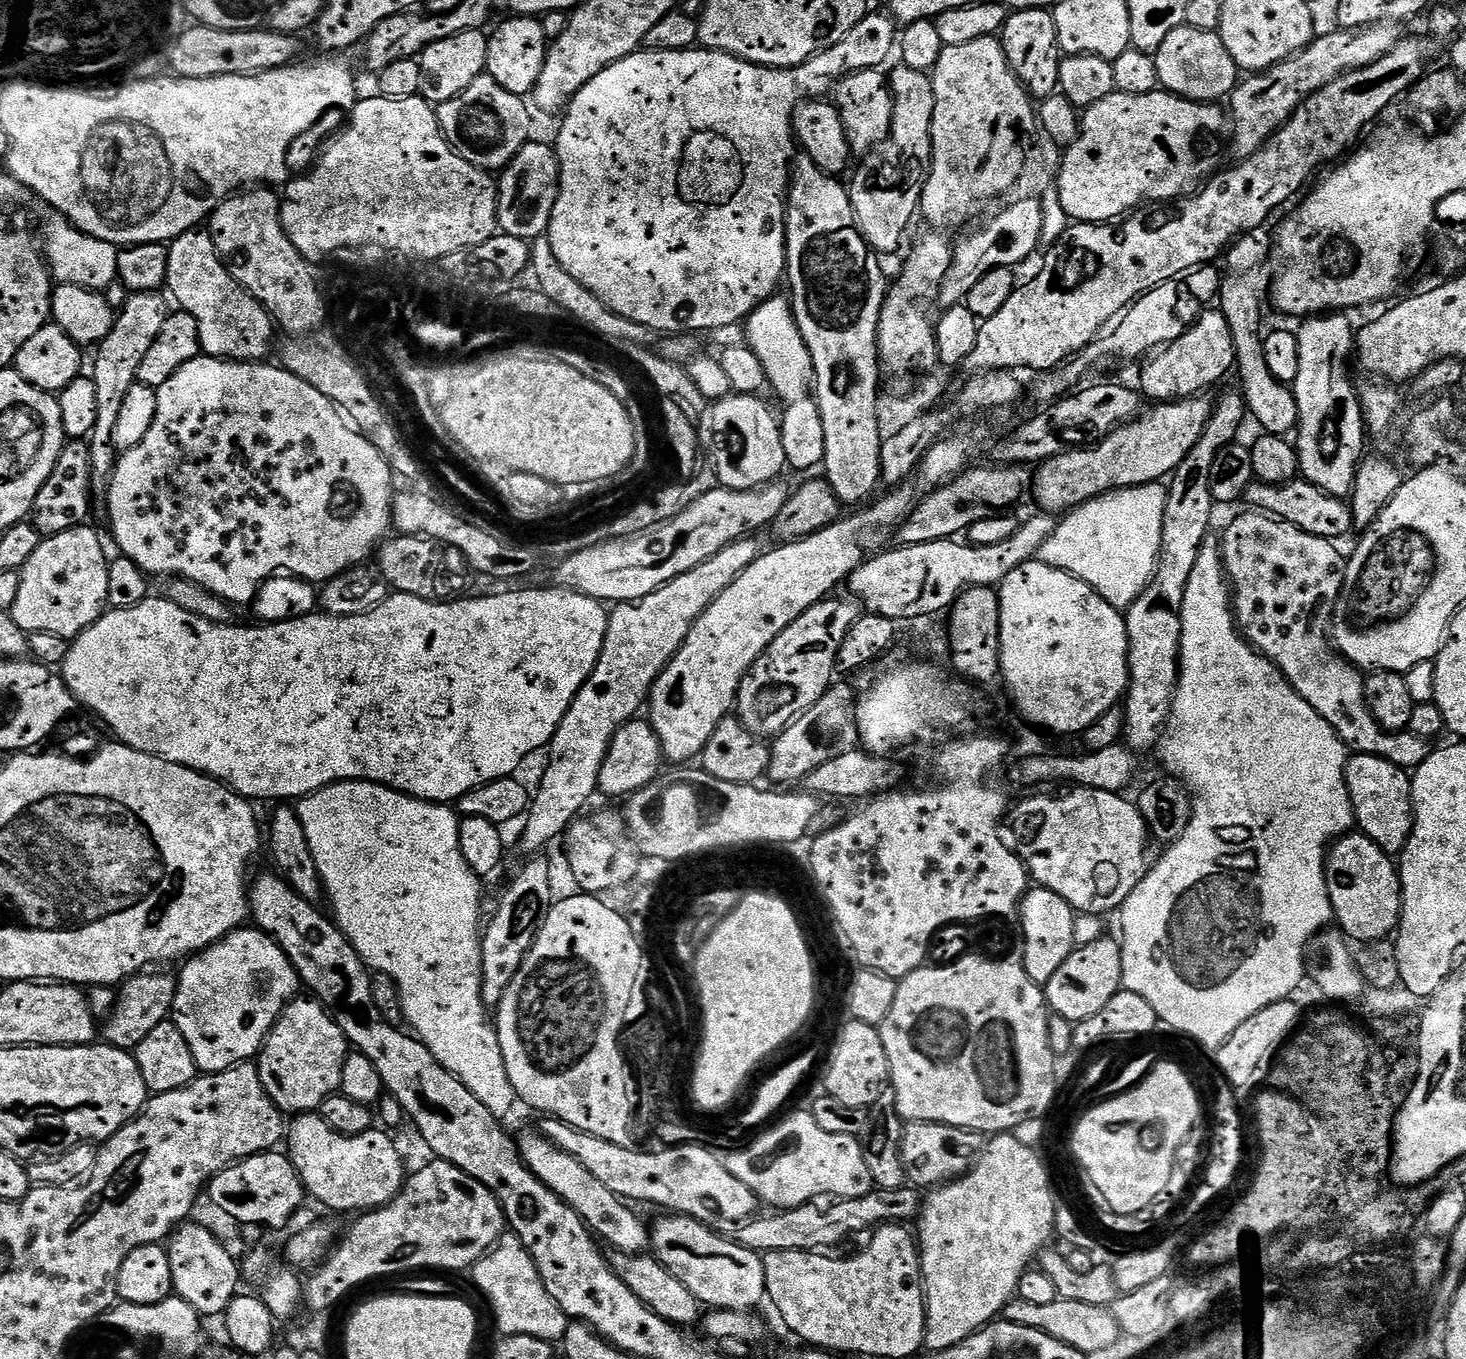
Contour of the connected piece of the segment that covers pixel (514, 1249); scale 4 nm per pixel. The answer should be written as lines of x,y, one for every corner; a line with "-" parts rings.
505,1234
484,1257
470,1269
472,1280
484,1291
486,1299
492,1303
496,1324
504,1336
529,1336
549,1342
563,1341
570,1318
550,1298
530,1254
522,1246
518,1237

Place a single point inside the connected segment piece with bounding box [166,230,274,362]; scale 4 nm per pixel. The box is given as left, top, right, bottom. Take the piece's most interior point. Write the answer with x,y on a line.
232,325

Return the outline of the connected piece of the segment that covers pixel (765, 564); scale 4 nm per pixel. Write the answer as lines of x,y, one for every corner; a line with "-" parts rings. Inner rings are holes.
896,486
881,498
877,504
869,503
857,516
845,515
828,528
818,530
814,534
804,536
800,540
781,543
780,548
765,551
750,565
746,571
735,580
694,622
690,634
684,639
684,645
676,651
676,656
665,666
663,674
652,685
650,697
650,723
658,734
660,745
664,747
664,755
671,760
692,760
701,755
710,742
710,734
718,730
718,726
736,707
736,695
740,692
740,683
744,675
754,666
756,659
762,655
796,619
810,606
831,597
836,587
843,585
852,571
863,564
866,559
864,548
872,548
879,540
893,535
899,529
904,519
908,517
907,487

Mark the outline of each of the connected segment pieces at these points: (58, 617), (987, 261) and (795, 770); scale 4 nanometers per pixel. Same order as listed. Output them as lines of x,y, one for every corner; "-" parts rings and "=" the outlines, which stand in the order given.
89,526
71,528
62,534
41,539
38,550
30,554
30,562
20,569
20,585
18,598
14,598
14,606
10,609
14,622
26,633
45,632
58,634
65,638
75,638
100,619
106,611
108,595
106,594
106,574
109,557
104,556
104,548
100,545
100,536
=
1020,200
1009,208
1004,208
985,228
980,228
969,240
957,243
952,257
952,266
946,278
940,284
941,309
952,308
955,304
963,304
968,299
970,290
974,290
977,282
982,282
986,274
995,268
1015,269
1016,264
1028,260
1041,247
1042,238
1042,206
1040,200
=
833,683
832,687
818,702
814,702
814,706
810,706
807,710
793,720
792,725
786,731
781,732
775,737
770,744
770,755
768,762
767,779
771,779
776,786
792,786
795,782
803,781
804,777
822,766
826,762
830,762
830,758
840,756
842,753
849,751
853,747
852,743
857,743
858,733
856,731
856,714
854,711
854,692
852,696
852,688
848,684

